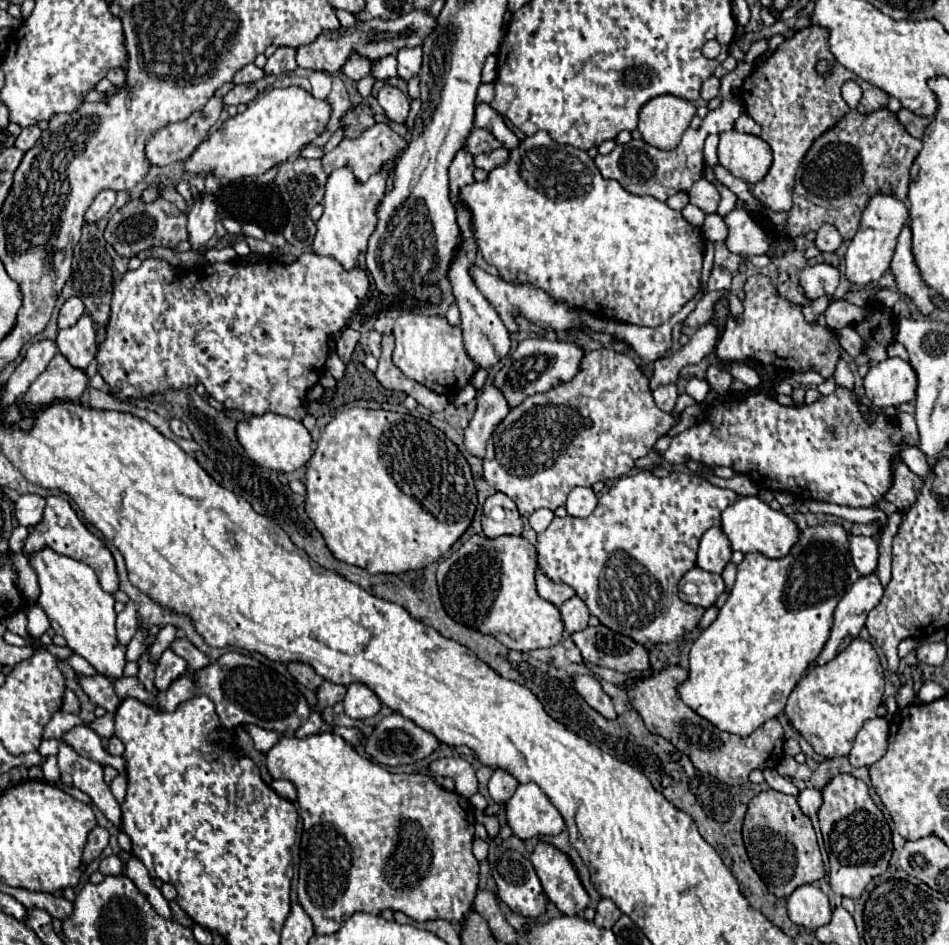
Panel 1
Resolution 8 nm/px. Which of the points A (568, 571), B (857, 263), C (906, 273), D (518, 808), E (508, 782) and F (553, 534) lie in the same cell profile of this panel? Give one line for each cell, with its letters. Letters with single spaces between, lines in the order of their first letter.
A F
B
C
D
E

